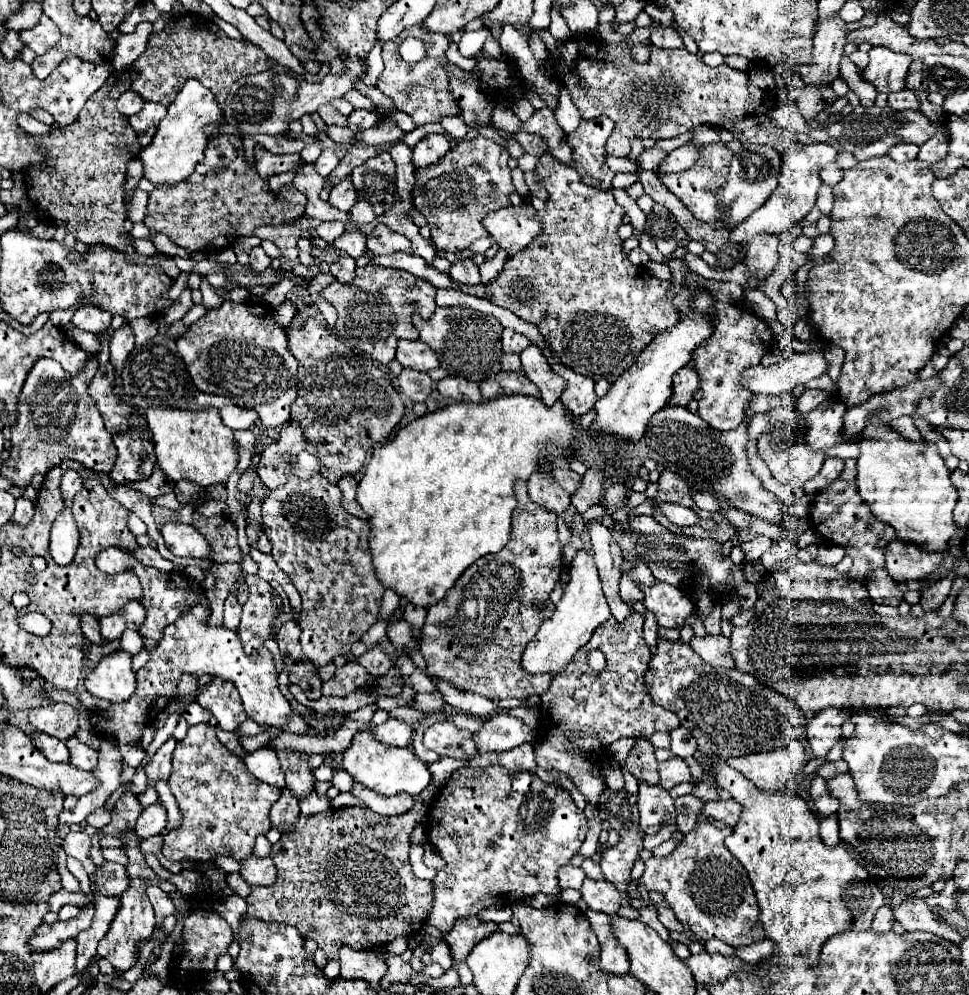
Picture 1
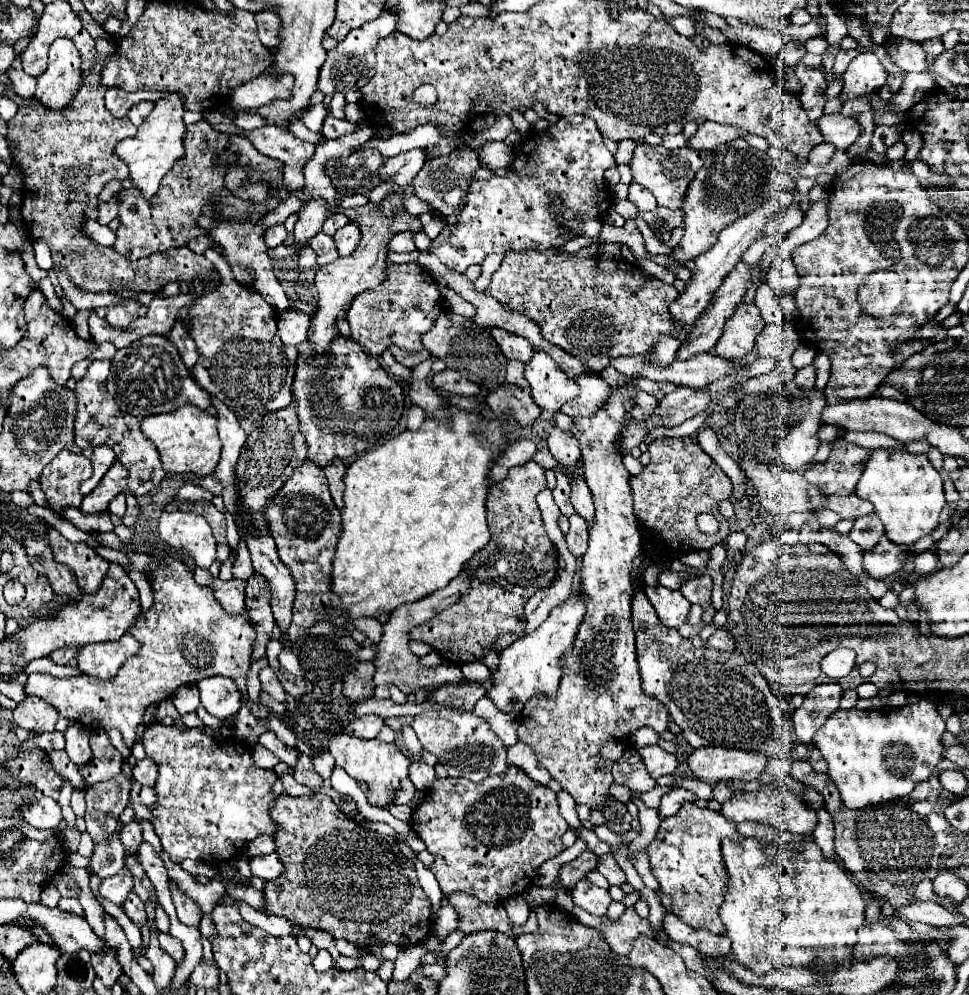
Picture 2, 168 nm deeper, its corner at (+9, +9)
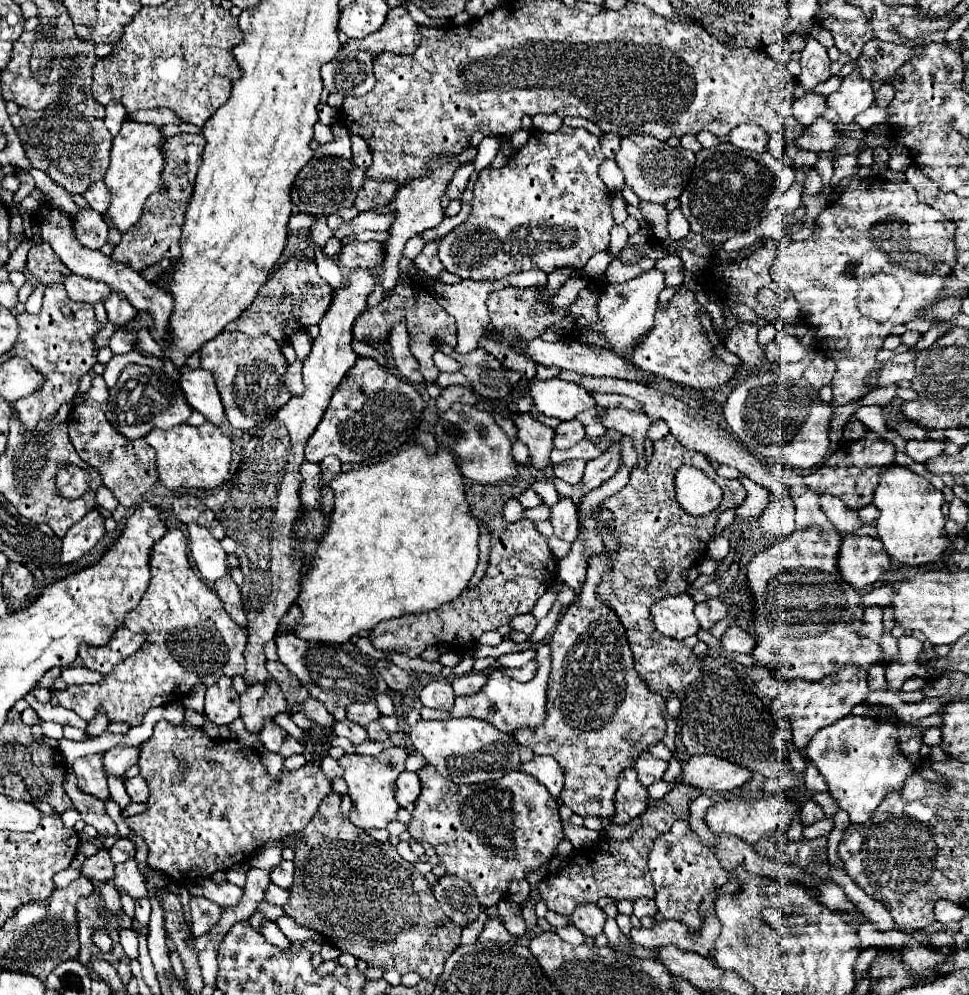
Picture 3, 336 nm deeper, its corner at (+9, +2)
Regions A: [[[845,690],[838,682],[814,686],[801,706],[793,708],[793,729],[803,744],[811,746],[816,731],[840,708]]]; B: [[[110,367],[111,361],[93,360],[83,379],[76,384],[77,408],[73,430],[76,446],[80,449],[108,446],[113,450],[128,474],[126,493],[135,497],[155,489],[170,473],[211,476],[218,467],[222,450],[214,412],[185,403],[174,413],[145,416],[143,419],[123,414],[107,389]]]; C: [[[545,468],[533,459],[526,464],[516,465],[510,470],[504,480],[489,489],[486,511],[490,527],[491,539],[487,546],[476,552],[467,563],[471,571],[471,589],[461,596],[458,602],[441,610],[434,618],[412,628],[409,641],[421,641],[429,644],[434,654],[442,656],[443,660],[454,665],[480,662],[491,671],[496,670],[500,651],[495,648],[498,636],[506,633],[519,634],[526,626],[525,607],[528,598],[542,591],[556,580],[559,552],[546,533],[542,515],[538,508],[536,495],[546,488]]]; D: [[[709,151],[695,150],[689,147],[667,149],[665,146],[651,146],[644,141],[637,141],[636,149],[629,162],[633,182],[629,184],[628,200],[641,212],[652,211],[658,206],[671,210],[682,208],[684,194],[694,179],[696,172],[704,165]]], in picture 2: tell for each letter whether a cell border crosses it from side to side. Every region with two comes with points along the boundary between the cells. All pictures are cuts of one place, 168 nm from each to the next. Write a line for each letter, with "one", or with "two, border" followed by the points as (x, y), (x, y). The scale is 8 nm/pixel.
A: one
B: two, border (141, 419), (140, 428), (144, 435), (152, 442), (161, 466), (168, 473)
C: one
D: two, border (633, 181), (643, 185), (659, 205)

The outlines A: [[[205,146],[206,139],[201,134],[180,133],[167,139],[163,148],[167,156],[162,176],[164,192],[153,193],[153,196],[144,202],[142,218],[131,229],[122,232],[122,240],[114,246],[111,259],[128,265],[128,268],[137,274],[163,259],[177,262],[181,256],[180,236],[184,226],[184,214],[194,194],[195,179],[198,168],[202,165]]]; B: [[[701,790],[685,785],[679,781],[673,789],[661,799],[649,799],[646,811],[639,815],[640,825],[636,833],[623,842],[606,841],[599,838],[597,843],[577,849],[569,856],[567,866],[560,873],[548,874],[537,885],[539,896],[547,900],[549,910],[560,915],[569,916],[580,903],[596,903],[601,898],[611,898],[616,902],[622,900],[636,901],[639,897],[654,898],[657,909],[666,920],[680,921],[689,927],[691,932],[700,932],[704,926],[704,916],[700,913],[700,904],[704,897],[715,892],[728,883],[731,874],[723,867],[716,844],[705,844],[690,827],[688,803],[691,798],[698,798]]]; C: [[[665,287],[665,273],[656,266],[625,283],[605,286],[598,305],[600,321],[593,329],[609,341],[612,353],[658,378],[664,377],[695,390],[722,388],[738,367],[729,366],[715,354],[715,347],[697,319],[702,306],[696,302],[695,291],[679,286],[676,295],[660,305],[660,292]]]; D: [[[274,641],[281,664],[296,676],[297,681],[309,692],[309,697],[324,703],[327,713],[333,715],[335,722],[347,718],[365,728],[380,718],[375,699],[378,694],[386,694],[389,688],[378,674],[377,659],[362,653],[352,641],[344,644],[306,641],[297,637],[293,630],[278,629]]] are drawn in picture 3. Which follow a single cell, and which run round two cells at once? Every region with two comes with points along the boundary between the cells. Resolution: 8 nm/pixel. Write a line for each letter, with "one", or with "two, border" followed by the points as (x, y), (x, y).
A: one
B: two, border (686, 820), (679, 819), (651, 844), (647, 866), (654, 897)
C: two, border (659, 304), (653, 314), (652, 326), (631, 347), (629, 359)
D: two, border (374, 700), (351, 703), (345, 709), (346, 717)

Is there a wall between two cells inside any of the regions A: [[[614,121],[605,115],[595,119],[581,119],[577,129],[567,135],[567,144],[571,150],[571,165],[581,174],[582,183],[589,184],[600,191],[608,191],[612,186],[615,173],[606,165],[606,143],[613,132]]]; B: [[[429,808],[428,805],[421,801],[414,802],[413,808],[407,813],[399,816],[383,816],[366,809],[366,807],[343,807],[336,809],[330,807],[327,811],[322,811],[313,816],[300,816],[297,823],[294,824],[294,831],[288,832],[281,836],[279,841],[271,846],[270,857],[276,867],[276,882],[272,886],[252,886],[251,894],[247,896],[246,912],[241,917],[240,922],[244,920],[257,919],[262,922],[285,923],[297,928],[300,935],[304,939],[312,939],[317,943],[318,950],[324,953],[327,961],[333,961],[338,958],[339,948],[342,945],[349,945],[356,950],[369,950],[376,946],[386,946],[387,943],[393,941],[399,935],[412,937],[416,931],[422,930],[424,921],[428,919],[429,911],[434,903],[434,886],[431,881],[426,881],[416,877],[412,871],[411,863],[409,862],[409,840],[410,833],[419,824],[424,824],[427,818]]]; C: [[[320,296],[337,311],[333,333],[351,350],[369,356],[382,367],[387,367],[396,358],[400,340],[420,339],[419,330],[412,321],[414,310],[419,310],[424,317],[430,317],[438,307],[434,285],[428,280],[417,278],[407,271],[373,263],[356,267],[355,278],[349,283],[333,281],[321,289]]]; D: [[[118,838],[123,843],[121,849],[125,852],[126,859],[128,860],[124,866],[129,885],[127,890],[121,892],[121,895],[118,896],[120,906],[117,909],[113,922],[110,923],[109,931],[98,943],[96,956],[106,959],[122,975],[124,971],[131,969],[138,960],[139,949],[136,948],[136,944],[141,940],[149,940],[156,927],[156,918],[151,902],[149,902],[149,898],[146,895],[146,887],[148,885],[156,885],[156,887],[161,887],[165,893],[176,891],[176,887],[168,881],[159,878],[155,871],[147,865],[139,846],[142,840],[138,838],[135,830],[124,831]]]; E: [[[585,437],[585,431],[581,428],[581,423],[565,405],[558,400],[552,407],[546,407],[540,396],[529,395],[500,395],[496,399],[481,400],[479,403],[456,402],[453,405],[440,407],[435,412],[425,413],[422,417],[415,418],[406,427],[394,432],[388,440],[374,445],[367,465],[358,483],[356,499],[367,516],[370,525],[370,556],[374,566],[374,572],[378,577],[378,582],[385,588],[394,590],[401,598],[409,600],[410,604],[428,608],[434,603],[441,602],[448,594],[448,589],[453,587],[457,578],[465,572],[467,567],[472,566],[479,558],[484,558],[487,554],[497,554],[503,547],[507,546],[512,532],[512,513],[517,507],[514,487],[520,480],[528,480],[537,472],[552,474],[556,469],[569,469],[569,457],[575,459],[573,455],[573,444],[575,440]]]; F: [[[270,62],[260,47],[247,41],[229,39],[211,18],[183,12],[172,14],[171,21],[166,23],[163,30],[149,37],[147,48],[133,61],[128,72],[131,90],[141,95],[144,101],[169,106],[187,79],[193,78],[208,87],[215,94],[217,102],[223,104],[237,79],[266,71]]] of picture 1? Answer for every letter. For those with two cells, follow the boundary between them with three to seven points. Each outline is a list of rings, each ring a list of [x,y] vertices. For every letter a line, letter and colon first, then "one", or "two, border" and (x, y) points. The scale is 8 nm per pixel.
A: one
B: one
C: one
D: one
E: one
F: one

